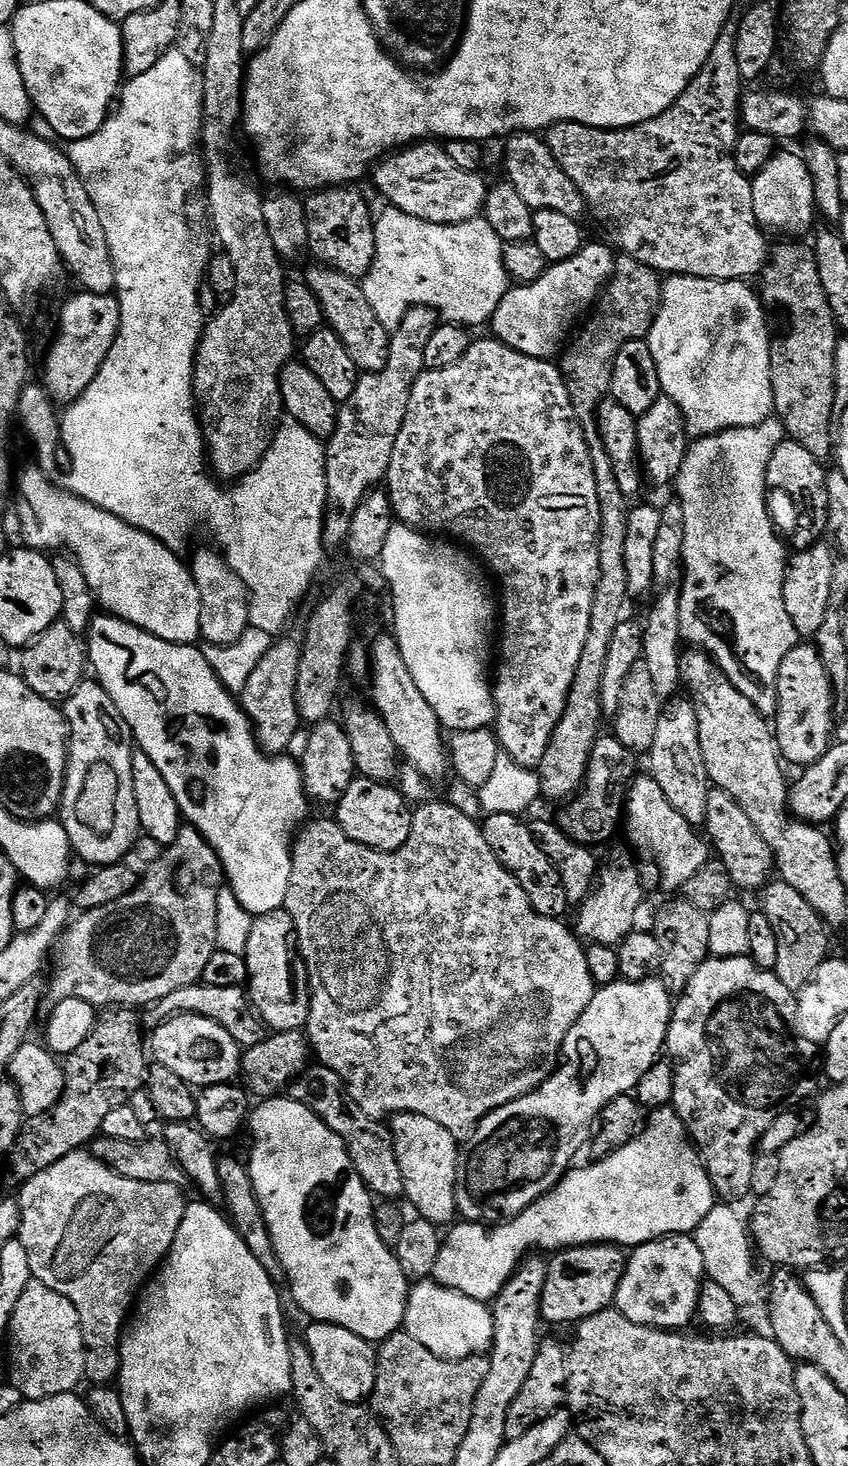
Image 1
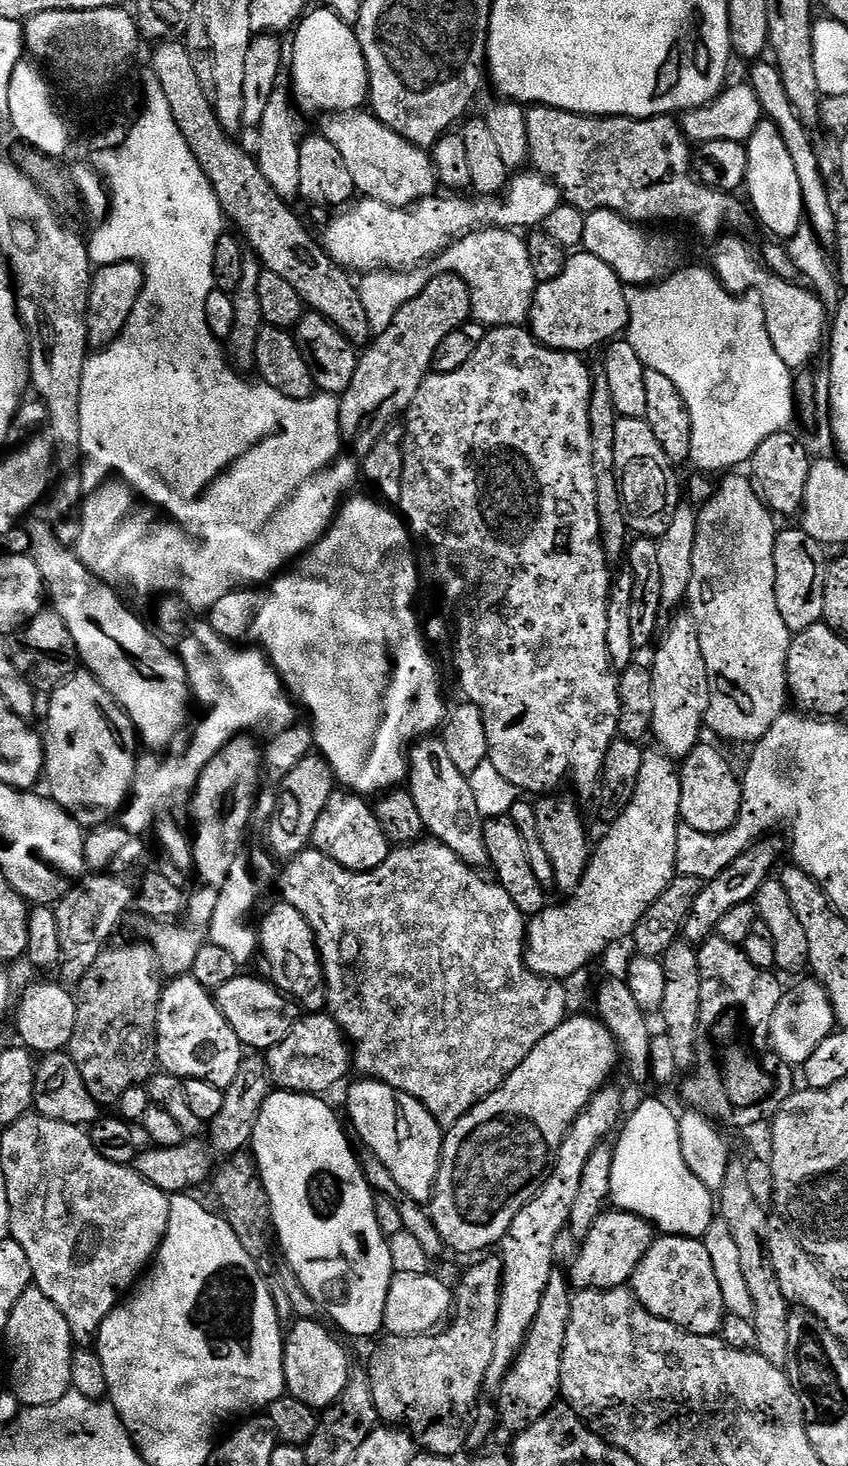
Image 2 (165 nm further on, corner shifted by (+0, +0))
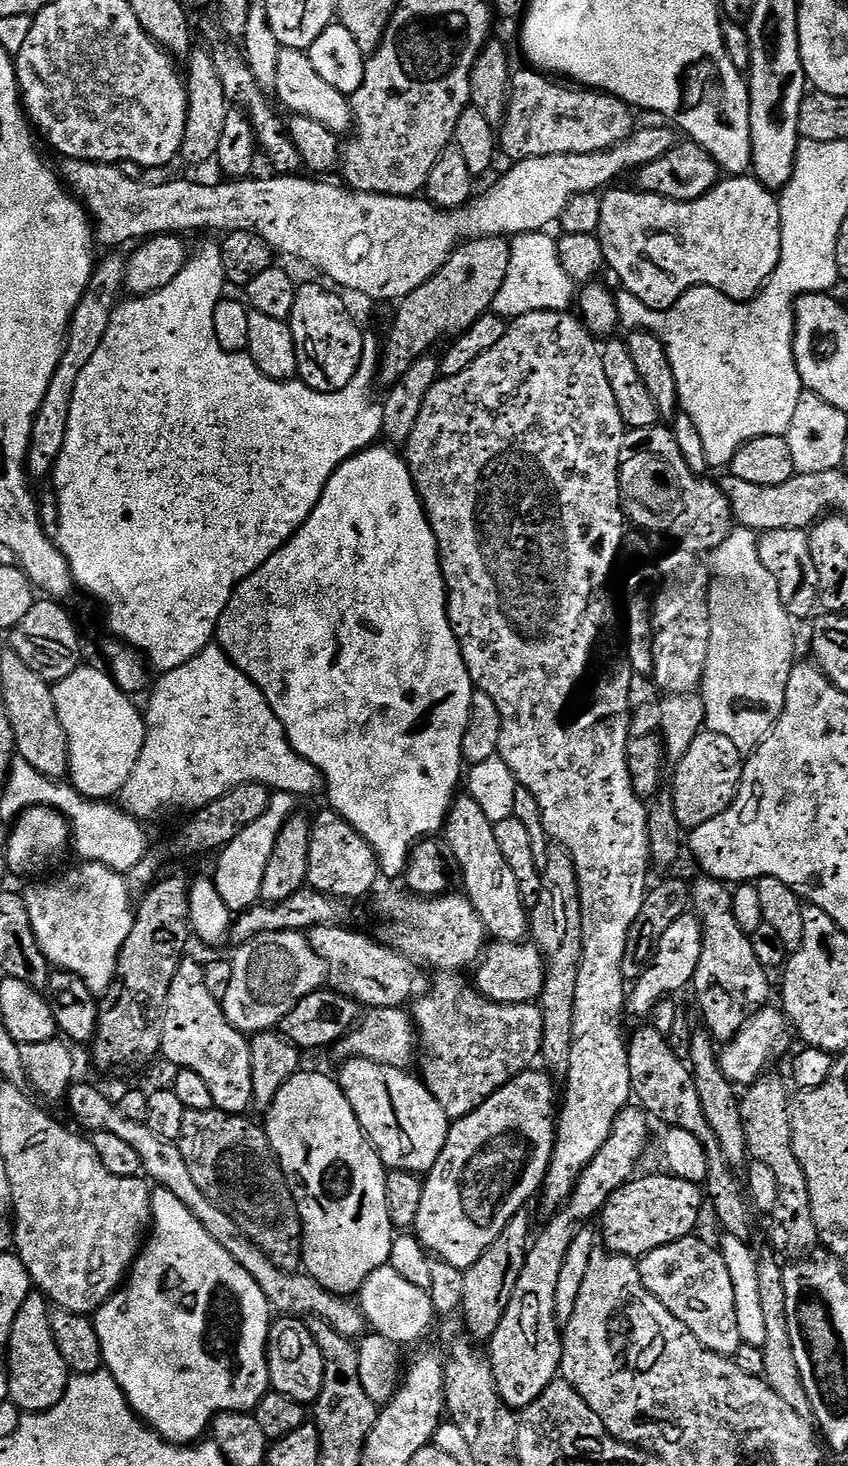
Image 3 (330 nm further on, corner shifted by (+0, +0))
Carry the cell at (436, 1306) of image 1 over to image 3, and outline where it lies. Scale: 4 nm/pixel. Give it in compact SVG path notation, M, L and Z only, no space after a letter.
M387 1266L374 1270L374 1274L366 1278L358 1293L358 1307L364 1313L367 1327L373 1333L385 1335L401 1346L422 1339L427 1334L432 1320L434 1321L432 1300L427 1291L406 1282L402 1274Z

